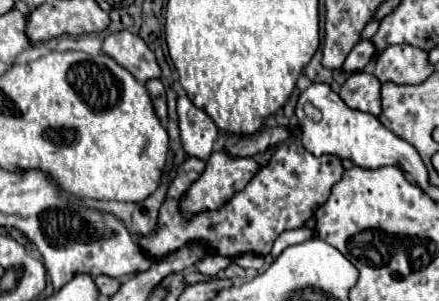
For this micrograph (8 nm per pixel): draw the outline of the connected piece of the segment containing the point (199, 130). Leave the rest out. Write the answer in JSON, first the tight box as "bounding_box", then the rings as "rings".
{"bounding_box":[178,97,220,161],"rings":[[[178,97],[178,125],[184,151],[206,161],[220,135],[212,117],[206,111],[196,109],[188,97]]]}

